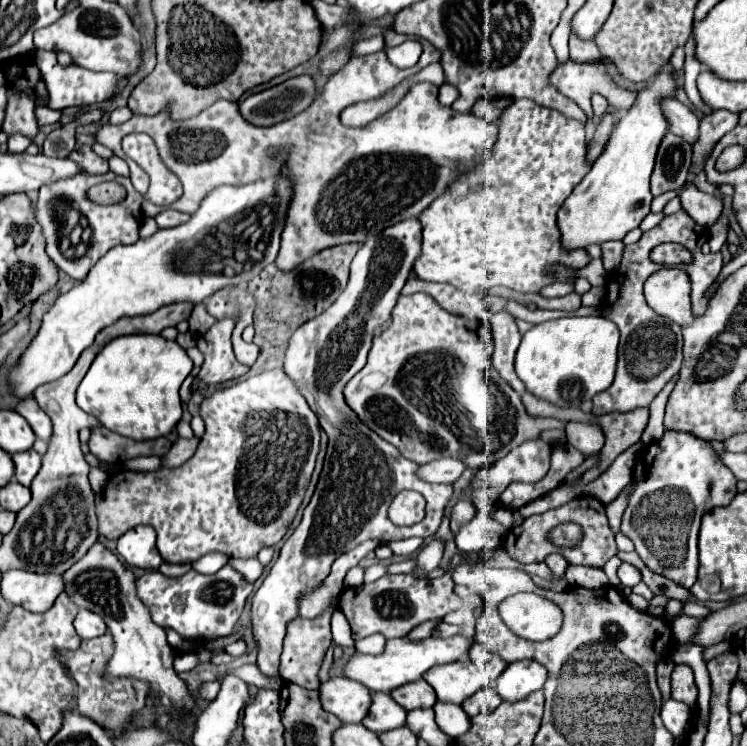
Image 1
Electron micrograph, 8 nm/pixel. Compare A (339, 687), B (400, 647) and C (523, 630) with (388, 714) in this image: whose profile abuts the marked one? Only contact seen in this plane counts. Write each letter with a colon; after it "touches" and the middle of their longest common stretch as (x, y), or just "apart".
A: touches (369, 708)
B: touches (381, 692)
C: apart

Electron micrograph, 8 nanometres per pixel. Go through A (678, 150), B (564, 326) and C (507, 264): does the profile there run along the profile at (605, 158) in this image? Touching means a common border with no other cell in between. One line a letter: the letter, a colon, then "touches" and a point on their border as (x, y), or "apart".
A: touches (654, 164)
B: apart
C: touches (559, 209)

